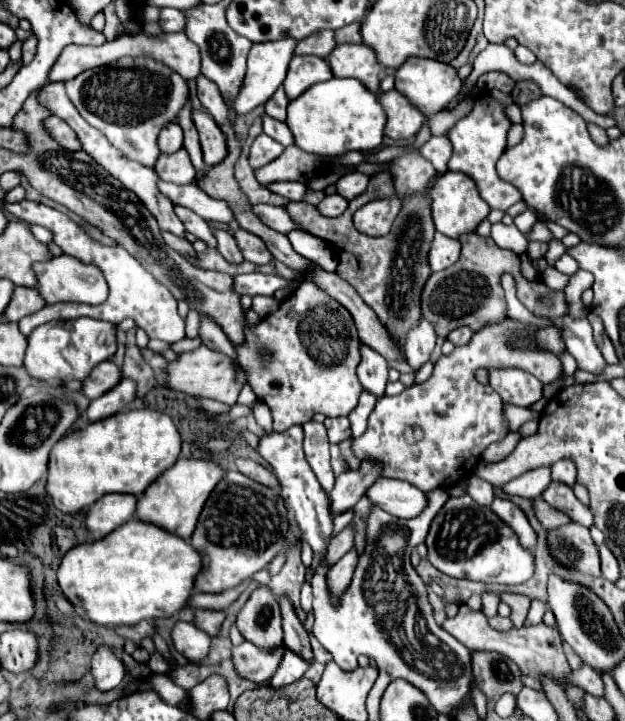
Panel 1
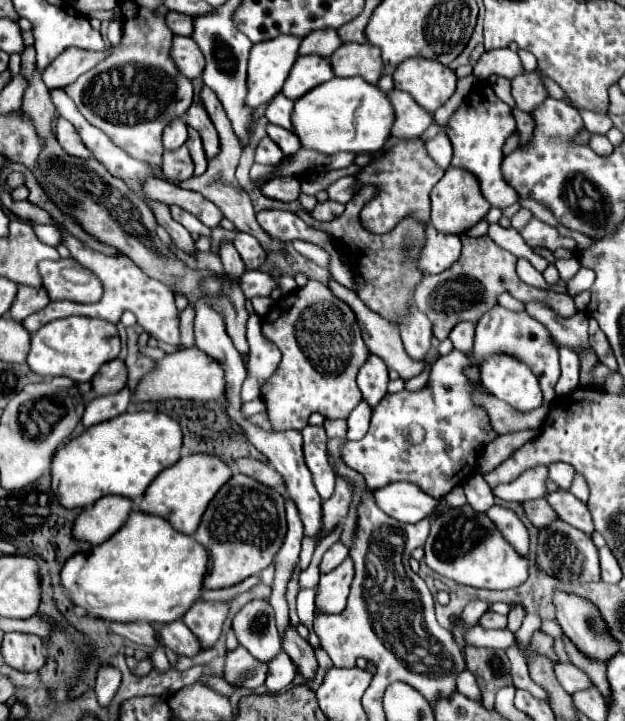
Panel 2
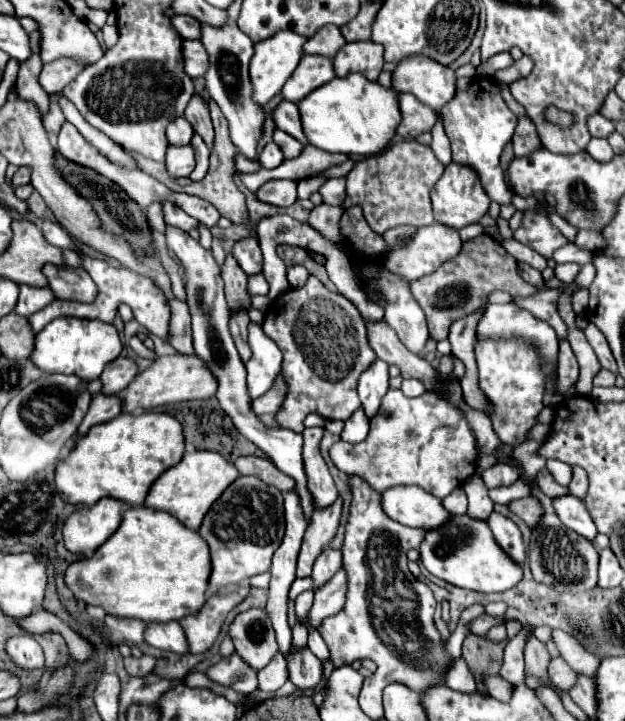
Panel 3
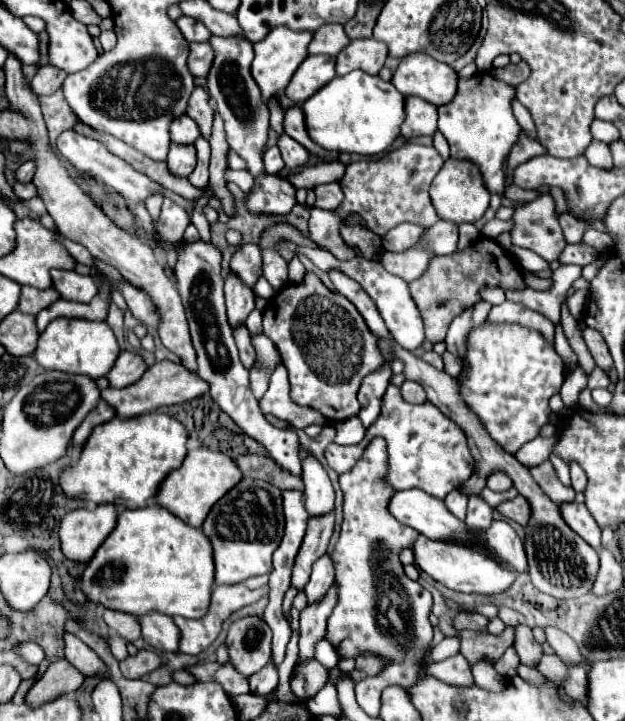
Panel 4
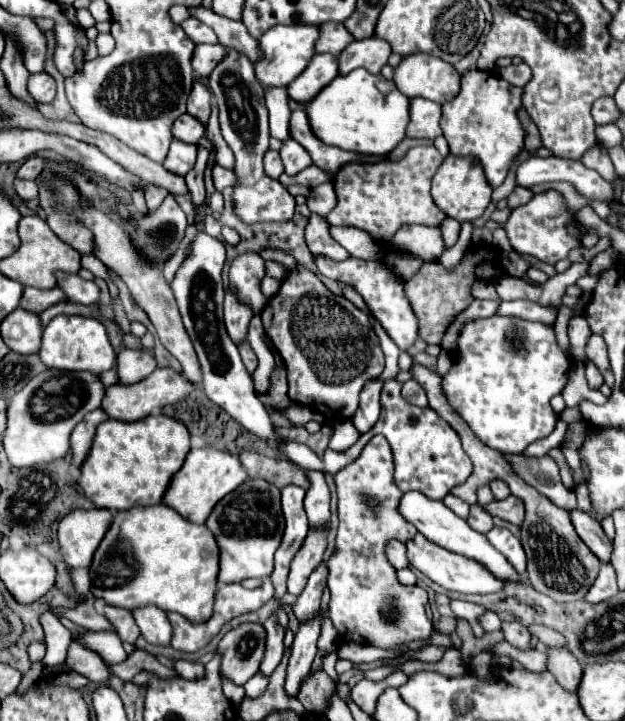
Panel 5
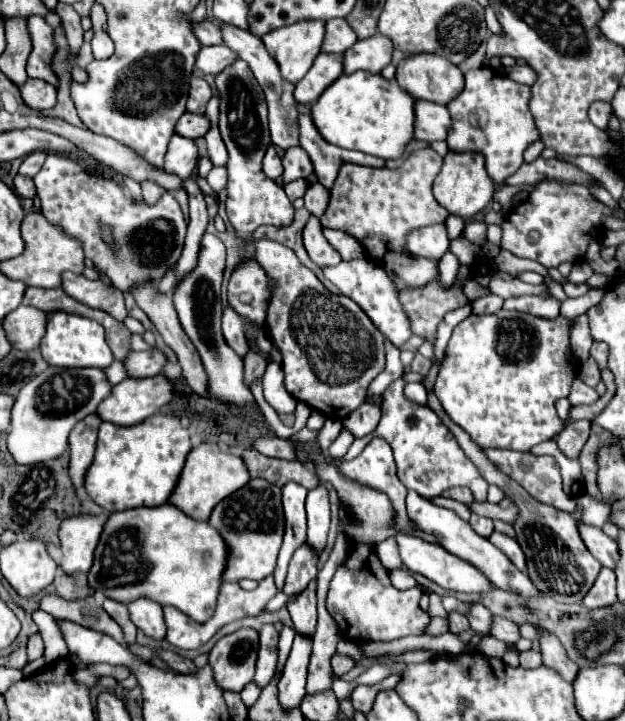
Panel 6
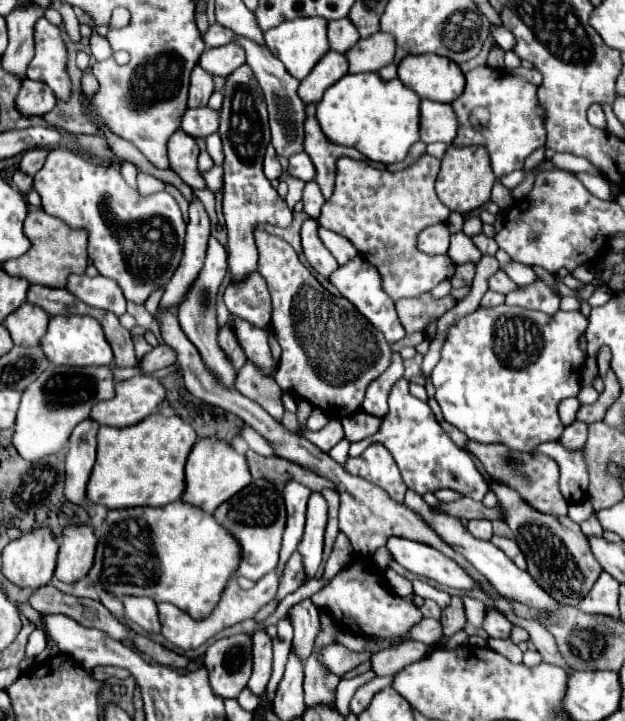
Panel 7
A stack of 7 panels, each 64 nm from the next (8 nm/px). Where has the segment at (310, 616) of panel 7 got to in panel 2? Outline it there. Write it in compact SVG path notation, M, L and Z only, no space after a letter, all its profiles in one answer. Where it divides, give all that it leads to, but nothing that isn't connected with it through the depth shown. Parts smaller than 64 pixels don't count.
M334 542L334 544L326 550L326 554L324 554L324 558L322 558L320 572L326 574L326 572L334 570L346 556L348 556L348 546L342 544L342 542Z

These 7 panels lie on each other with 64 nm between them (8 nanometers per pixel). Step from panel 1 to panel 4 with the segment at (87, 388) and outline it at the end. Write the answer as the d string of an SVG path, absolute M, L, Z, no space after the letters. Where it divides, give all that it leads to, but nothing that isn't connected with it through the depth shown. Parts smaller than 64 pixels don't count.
M120 352L118 360L114 362L112 370L106 374L108 382L110 382L110 388L124 388L124 386L130 386L134 384L146 370L146 364L144 360L136 354L136 352Z

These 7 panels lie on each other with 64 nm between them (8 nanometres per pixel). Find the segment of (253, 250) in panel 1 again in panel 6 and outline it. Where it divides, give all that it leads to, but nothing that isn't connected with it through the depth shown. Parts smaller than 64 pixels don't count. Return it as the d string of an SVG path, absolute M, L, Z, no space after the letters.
M252 260L240 262L228 284L228 304L254 324L264 324L270 292L266 288L266 272Z

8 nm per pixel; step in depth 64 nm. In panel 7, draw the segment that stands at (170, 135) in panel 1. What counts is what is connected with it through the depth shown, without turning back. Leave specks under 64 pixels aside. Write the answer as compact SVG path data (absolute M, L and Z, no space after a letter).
M196 108L196 110L186 110L180 126L186 134L192 138L206 138L212 132L218 130L218 112L206 108Z

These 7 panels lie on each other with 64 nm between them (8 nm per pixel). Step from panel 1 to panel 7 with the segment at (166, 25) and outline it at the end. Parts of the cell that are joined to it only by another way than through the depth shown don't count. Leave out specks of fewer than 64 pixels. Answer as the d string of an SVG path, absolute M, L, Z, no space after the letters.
M218 22L216 24L210 24L208 26L208 32L202 36L204 38L204 44L210 48L210 46L224 46L224 44L230 44L232 42L232 36L236 36L232 30L220 26Z

